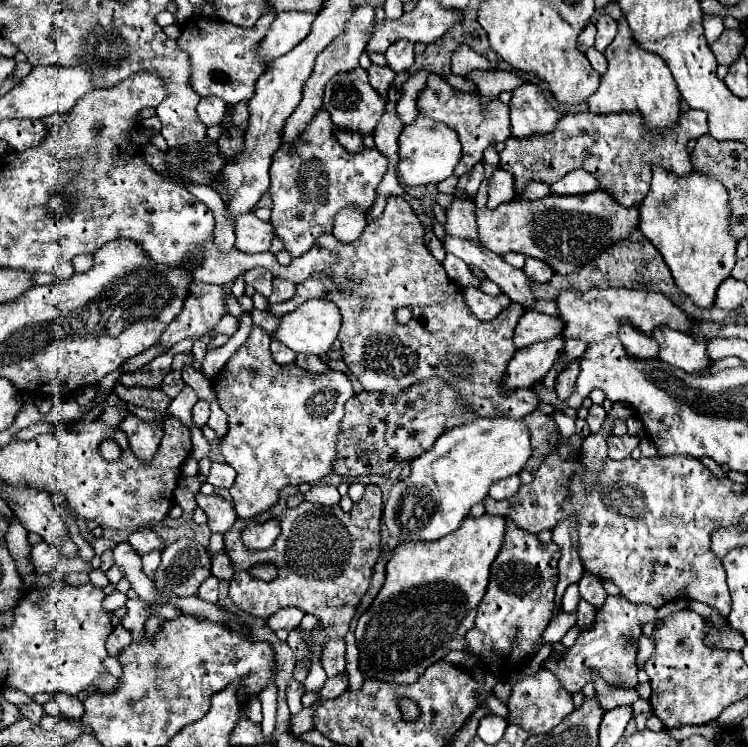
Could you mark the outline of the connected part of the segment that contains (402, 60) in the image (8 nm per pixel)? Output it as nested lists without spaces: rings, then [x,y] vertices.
[[[398,40],[394,42],[388,50],[386,50],[386,60],[388,60],[388,66],[396,72],[396,74],[402,74],[402,72],[408,72],[410,66],[414,64],[414,52],[412,52],[414,44],[408,42],[408,40]]]

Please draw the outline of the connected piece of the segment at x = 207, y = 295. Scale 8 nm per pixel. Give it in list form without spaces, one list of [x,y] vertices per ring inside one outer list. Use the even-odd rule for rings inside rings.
[[[192,282],[190,296],[184,302],[184,310],[168,330],[164,330],[160,344],[172,348],[184,338],[200,338],[208,334],[216,322],[224,316],[224,294],[220,286]]]

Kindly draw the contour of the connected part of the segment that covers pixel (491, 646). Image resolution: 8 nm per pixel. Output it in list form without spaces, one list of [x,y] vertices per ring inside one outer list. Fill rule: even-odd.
[[[506,520],[506,540],[498,558],[492,562],[488,588],[478,606],[476,624],[466,634],[466,646],[464,646],[464,652],[474,654],[482,662],[484,670],[490,672],[498,682],[508,682],[514,674],[522,672],[524,666],[528,666],[528,662],[532,660],[534,650],[540,650],[540,646],[544,646],[542,632],[546,630],[558,608],[554,592],[558,582],[558,558],[560,558],[560,548],[554,542],[540,544],[534,534],[520,530],[512,520]]]

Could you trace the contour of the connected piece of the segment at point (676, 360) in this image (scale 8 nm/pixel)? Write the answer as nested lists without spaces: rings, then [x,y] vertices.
[[[660,326],[652,338],[660,344],[658,358],[682,368],[686,372],[702,372],[710,366],[710,360],[706,356],[706,344],[696,342],[688,334],[680,334],[676,330],[668,330],[668,326]]]

